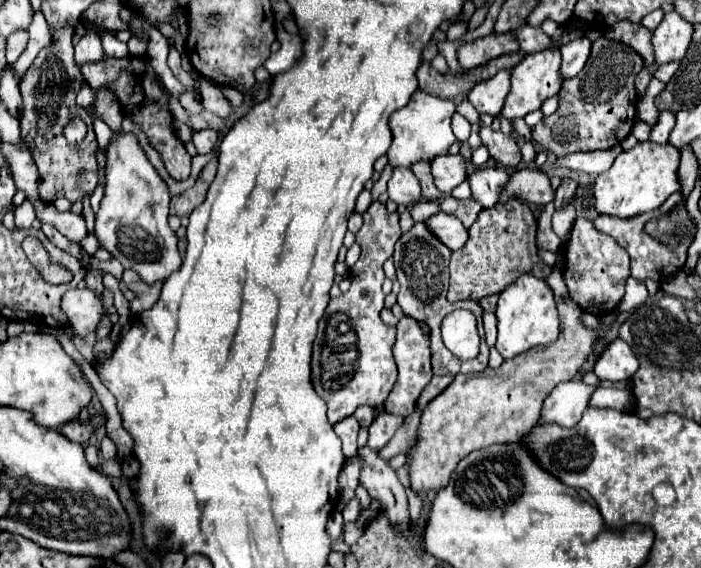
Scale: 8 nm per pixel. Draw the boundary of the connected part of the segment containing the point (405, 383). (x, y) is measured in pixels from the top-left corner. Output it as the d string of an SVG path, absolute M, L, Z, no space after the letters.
M400 319L396 325L398 333L396 333L396 343L394 343L394 361L398 367L398 379L394 383L394 389L390 391L384 409L388 413L400 415L400 417L408 417L414 411L416 399L422 393L422 389L430 383L432 379L432 369L430 369L430 335L424 335L420 323L416 319Z

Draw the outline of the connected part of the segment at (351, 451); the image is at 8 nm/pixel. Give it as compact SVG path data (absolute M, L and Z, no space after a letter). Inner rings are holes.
M346 417L344 421L340 421L340 423L334 425L336 435L342 439L342 451L344 451L344 455L346 455L348 459L354 457L356 451L358 451L358 445L356 445L358 429L360 429L360 425L358 425L356 417Z

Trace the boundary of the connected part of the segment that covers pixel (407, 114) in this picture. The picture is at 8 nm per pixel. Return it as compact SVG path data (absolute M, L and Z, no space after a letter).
M416 91L410 99L410 103L398 111L394 111L388 119L390 131L392 131L392 145L388 149L388 163L392 167L410 167L412 163L424 159L432 161L436 155L446 155L448 147L456 141L450 121L456 111L456 103L448 99L440 99L434 95L428 95L424 91Z

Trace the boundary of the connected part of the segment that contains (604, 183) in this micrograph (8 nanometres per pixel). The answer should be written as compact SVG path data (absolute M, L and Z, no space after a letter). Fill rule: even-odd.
M650 141L638 143L632 151L622 151L614 165L600 173L594 181L594 207L600 215L610 215L610 217L636 217L640 213L648 213L658 209L672 193L678 191L680 183L676 183L676 167L680 161L680 151L666 143L666 145L656 145Z

